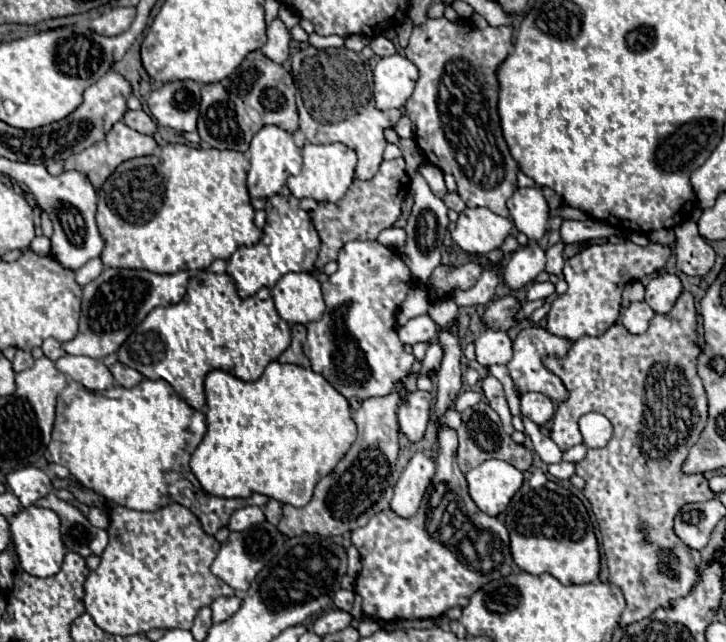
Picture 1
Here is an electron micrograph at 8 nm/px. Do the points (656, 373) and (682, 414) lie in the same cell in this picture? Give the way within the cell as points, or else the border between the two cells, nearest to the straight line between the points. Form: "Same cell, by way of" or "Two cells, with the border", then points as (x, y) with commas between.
Same cell, by way of (663, 396)

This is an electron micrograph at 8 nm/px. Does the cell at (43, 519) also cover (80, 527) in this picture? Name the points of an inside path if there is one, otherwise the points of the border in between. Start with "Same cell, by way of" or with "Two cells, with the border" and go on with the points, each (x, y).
Two cells, with the border (35, 505), (41, 506), (42, 508), (49, 508), (60, 517), (60, 532), (62, 542), (63, 545), (66, 547), (67, 551)

